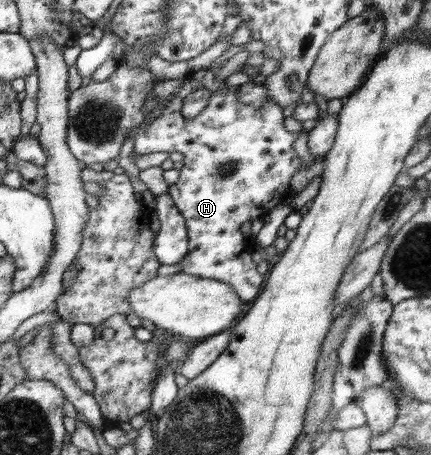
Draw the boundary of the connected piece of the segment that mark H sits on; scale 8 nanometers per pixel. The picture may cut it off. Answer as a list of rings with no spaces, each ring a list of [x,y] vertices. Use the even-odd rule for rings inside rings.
[[[208,70],[201,81],[194,79],[192,76],[179,78],[179,79],[167,79],[162,82],[158,82],[155,84],[153,88],[153,92],[151,92],[150,96],[147,96],[147,103],[143,106],[143,113],[145,113],[145,117],[155,108],[157,107],[162,100],[167,99],[167,102],[164,103],[164,110],[162,113],[156,117],[152,122],[149,122],[148,125],[143,125],[137,128],[131,128],[127,137],[134,139],[134,155],[144,155],[147,153],[154,152],[181,152],[185,157],[183,162],[183,168],[181,168],[181,176],[176,184],[170,186],[168,194],[170,198],[174,201],[175,207],[180,211],[182,216],[185,218],[187,224],[187,235],[190,241],[190,252],[187,254],[186,258],[182,260],[181,263],[177,264],[181,267],[181,271],[183,273],[191,273],[193,276],[198,277],[207,277],[213,280],[221,280],[223,282],[227,282],[227,284],[231,285],[231,288],[235,288],[235,292],[239,294],[239,298],[241,300],[245,300],[245,302],[249,300],[253,300],[253,298],[257,298],[259,293],[261,292],[261,288],[263,288],[263,282],[265,282],[265,278],[263,278],[263,274],[259,274],[257,270],[255,270],[255,262],[249,258],[249,256],[245,256],[247,252],[243,252],[245,250],[245,236],[241,234],[241,224],[245,224],[245,222],[255,221],[255,218],[261,219],[265,217],[267,212],[270,212],[283,198],[285,198],[285,194],[287,194],[287,188],[289,188],[289,180],[291,180],[291,176],[297,172],[297,170],[301,170],[301,158],[297,155],[294,148],[294,141],[296,138],[302,135],[302,133],[306,133],[308,135],[307,130],[301,130],[301,132],[287,132],[285,130],[285,126],[283,126],[283,112],[281,112],[281,106],[279,104],[275,104],[273,100],[266,99],[264,102],[260,104],[241,104],[239,100],[237,100],[237,87],[239,86],[227,86],[225,80],[216,81],[217,71],[219,70]],[[201,88],[207,88],[207,90],[211,90],[211,97],[209,98],[209,103],[205,106],[205,109],[199,113],[199,115],[194,118],[187,119],[185,116],[181,114],[181,108],[183,108],[183,100],[189,96],[189,93],[195,92],[195,90],[199,90]]]

